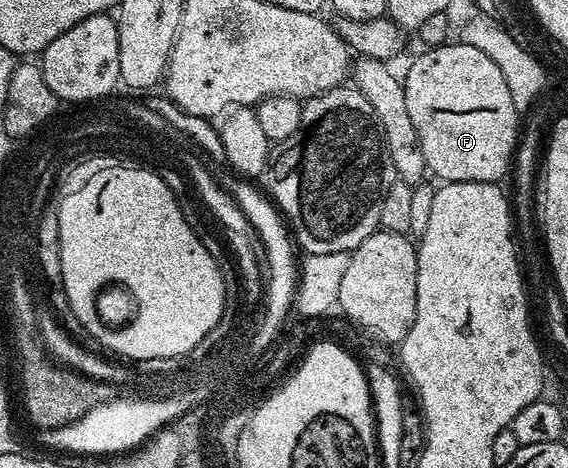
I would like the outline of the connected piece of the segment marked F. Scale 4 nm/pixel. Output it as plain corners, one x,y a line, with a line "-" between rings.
446,42
425,50
421,57
403,76
407,111
411,113
411,122
415,122
417,141
425,159
426,169
438,176
438,181
454,184
455,182
483,182
497,184
508,177
519,143
517,116
519,110
511,102
511,90
507,90
507,81
499,66
475,50
475,46
464,42

